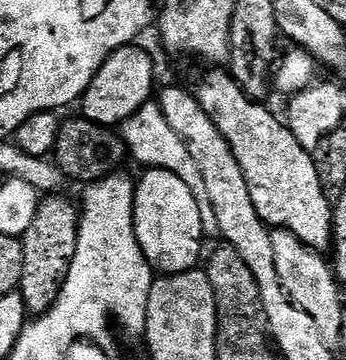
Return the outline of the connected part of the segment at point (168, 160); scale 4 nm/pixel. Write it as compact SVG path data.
M152 99L145 102L137 112L129 115L129 119L125 119L118 126L117 132L123 138L123 144L126 145L132 162L135 160L137 164L143 165L144 170L173 171L173 175L177 175L177 179L181 179L181 183L185 183L185 187L193 191L193 199L197 199L197 211L201 211L204 238L218 238L217 215L213 212L213 203L209 203L209 194L205 192L205 183L201 179L201 167L197 167L197 159L189 155L189 147L185 147L181 135L177 135L173 127L169 127L169 119L165 119L165 111L161 111L158 100Z

